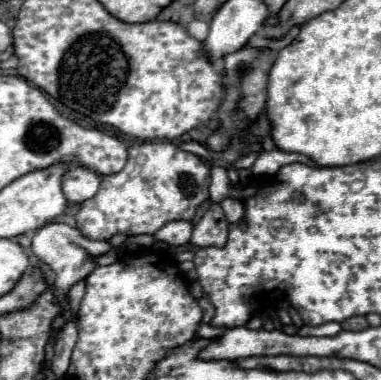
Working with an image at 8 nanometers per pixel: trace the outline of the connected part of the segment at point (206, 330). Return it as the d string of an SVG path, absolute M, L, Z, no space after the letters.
M202 323L198 331L196 331L196 337L198 337L198 339L214 339L214 337L218 337L222 331L224 331L222 327L214 327L210 324Z

